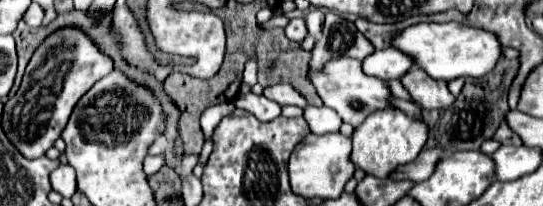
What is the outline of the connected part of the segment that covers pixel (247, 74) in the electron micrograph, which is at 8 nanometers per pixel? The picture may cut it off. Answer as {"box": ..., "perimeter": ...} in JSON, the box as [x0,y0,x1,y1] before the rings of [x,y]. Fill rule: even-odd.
{"box":[243,58,257,86],"perimeter":[[[251,58],[251,62],[247,62],[245,72],[243,72],[243,84],[253,86],[255,82],[257,82],[257,62],[255,62],[255,58]]]}

